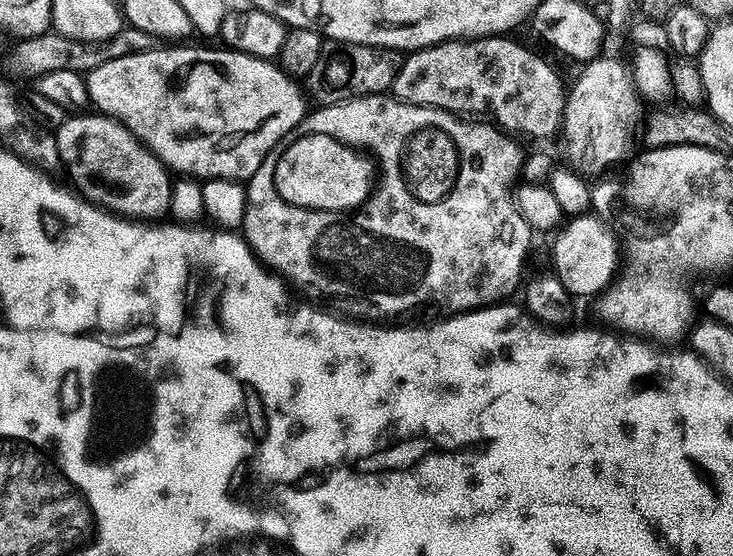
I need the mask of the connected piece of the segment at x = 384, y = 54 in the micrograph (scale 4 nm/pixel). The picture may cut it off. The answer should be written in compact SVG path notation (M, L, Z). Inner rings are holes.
M325 39L324 49L310 74L306 77L306 92L320 104L335 106L357 96L387 93L392 87L402 63L399 51L375 48L365 44L351 44L341 40Z

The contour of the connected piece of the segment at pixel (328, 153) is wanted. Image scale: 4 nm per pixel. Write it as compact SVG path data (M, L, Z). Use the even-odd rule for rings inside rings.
M308 134L296 139L292 144L282 148L276 171L271 174L274 188L280 197L295 208L314 209L319 212L352 212L359 209L370 194L374 178L374 164L367 153L349 146L345 141L336 139L335 135Z

